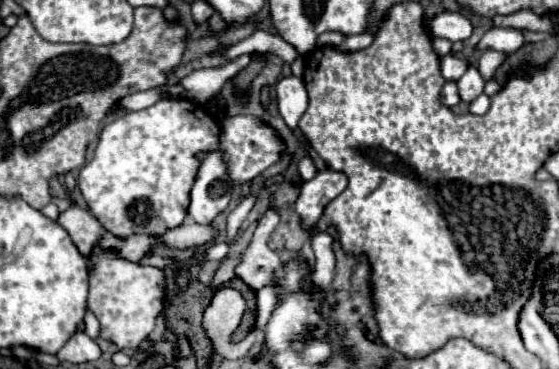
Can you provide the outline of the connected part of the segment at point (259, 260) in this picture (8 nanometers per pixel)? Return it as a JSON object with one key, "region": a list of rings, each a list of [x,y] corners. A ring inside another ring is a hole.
{"region":[[[269,206],[261,220],[261,228],[253,232],[253,238],[245,252],[241,254],[241,260],[235,268],[235,274],[249,284],[253,290],[261,290],[267,282],[271,282],[271,274],[279,270],[279,256],[267,246],[267,238],[273,232],[273,228],[279,224],[281,212],[275,206]]]}

